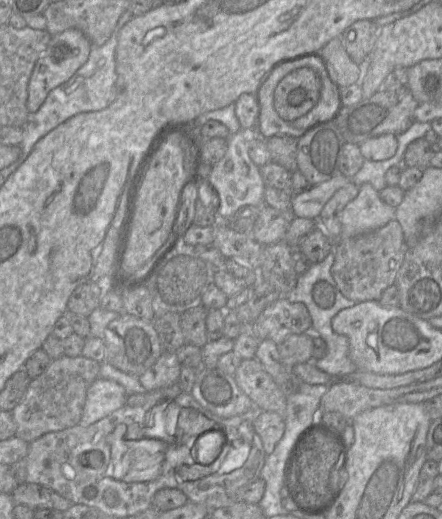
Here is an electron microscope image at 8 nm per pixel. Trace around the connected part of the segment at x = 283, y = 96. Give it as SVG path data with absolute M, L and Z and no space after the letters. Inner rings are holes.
M299 68L285 76L274 92L274 109L284 121L294 121L319 102L321 80L311 68Z

